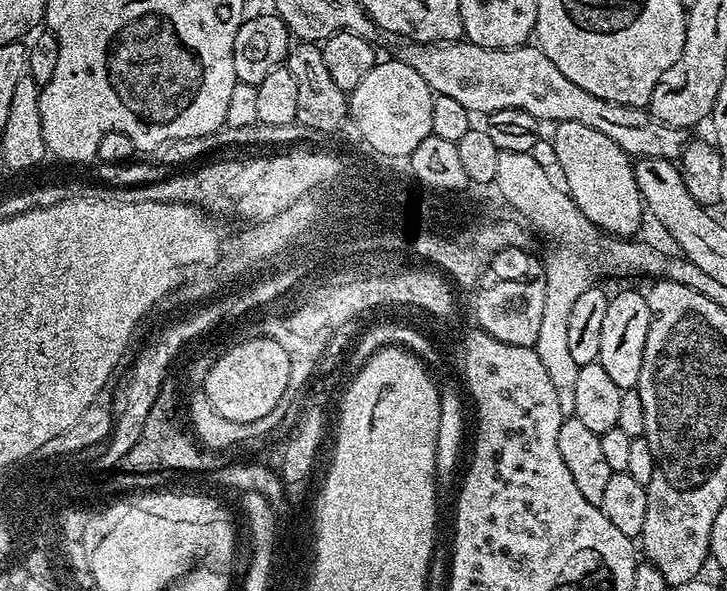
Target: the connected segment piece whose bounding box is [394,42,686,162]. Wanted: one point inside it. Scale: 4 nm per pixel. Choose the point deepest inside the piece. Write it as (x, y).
(484, 79)

